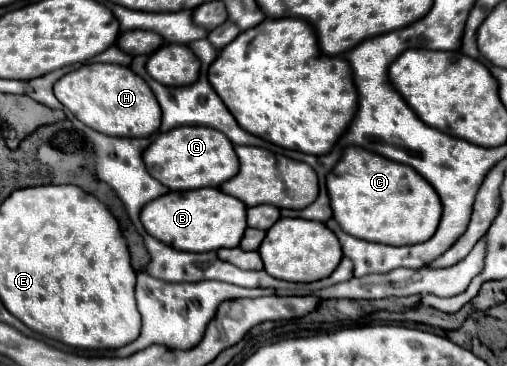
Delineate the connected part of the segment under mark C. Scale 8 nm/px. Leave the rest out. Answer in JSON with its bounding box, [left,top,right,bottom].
[326,146,442,246]

